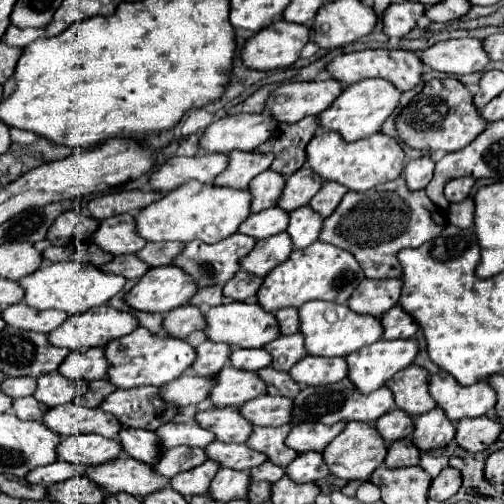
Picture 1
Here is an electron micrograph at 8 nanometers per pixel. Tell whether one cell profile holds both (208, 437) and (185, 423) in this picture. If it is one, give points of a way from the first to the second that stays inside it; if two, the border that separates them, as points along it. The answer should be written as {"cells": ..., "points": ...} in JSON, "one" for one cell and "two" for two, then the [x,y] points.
{"cells":"one","points":[[195,436]]}

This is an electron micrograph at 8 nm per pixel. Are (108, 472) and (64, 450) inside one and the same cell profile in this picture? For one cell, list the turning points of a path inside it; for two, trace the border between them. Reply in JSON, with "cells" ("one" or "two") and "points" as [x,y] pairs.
{"cells":"two","points":[[84,468],[96,467],[97,465],[107,463],[107,461],[113,461],[113,459],[118,459],[120,456],[124,456]]}

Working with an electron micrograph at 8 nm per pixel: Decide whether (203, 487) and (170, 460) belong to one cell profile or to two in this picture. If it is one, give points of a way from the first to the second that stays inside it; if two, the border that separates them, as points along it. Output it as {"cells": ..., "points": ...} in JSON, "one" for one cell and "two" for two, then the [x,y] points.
{"cells":"two","points":[[171,478],[176,477],[182,472],[189,471],[189,469],[194,469],[208,460]]}

